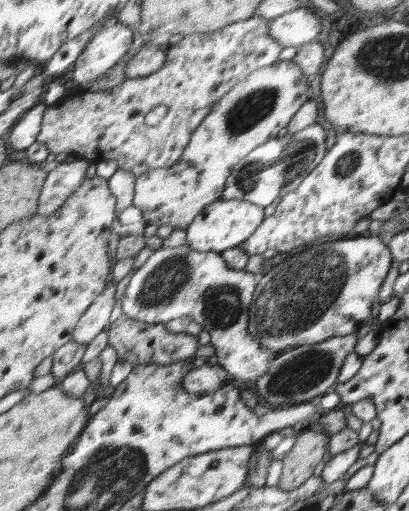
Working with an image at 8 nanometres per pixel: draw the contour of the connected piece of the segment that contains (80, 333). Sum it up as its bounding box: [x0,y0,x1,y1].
[74,282,116,348]

